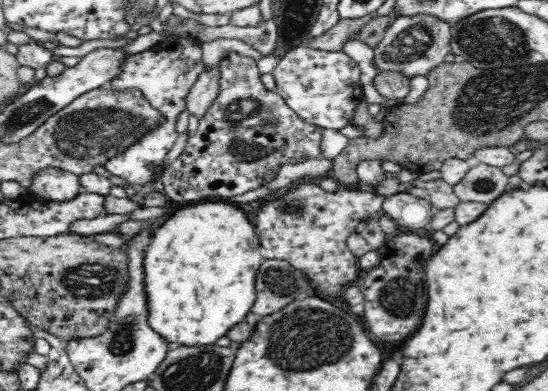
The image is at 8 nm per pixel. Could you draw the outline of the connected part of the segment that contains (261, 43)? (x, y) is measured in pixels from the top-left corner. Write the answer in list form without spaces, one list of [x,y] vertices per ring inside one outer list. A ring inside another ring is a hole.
[[[273,18],[255,28],[252,26],[239,28],[233,24],[218,26],[218,28],[203,26],[203,30],[198,32],[196,37],[202,42],[210,42],[217,38],[238,38],[260,51],[262,55],[267,56],[272,54],[278,44],[278,26]]]

